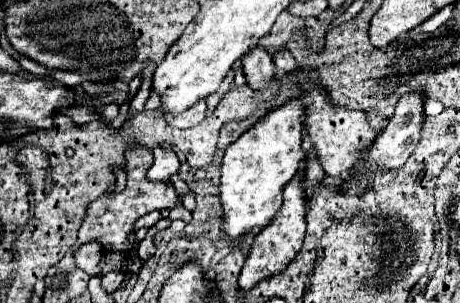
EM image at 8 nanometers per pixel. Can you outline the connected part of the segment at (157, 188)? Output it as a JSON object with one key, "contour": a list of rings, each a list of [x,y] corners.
{"contour":[[[135,145],[129,153],[127,153],[127,187],[117,193],[115,197],[99,197],[97,201],[93,201],[93,205],[89,205],[87,209],[87,217],[83,219],[83,225],[79,229],[79,245],[97,239],[105,249],[111,247],[113,251],[121,251],[121,253],[131,253],[135,249],[135,239],[129,239],[129,233],[133,229],[133,223],[153,211],[153,209],[165,209],[169,207],[169,219],[181,219],[185,223],[191,221],[191,211],[187,211],[183,205],[177,205],[177,193],[173,189],[171,183],[163,183],[163,181],[147,181],[145,173],[147,169],[153,165],[153,153],[147,147]]]}

